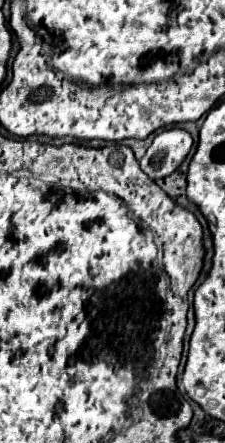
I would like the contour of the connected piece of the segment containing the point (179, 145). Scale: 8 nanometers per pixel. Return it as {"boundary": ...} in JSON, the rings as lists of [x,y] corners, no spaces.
{"boundary":[[[170,128],[156,134],[146,154],[140,158],[140,168],[152,180],[170,176],[180,168],[192,150],[192,136],[182,128]]]}

